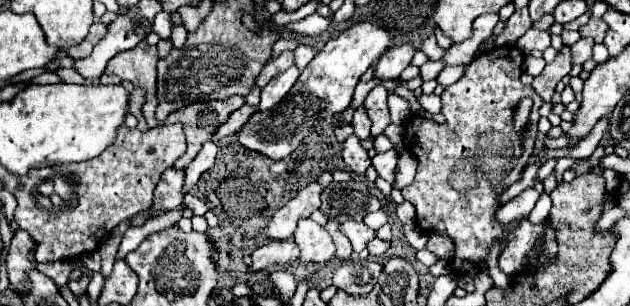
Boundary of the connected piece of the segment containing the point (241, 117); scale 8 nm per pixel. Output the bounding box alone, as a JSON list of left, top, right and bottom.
[216,104,256,138]

